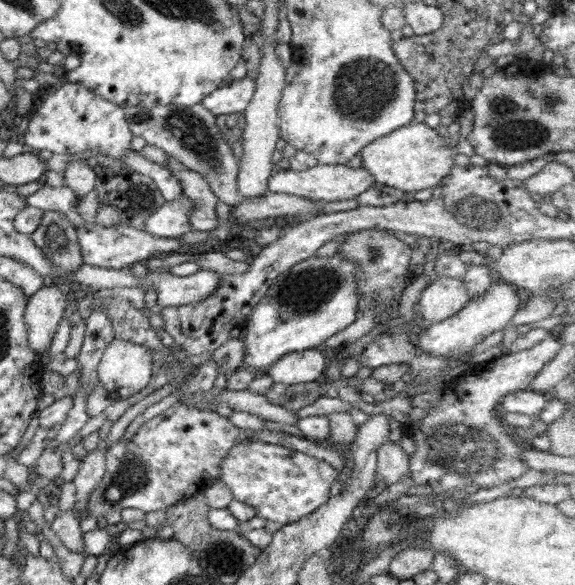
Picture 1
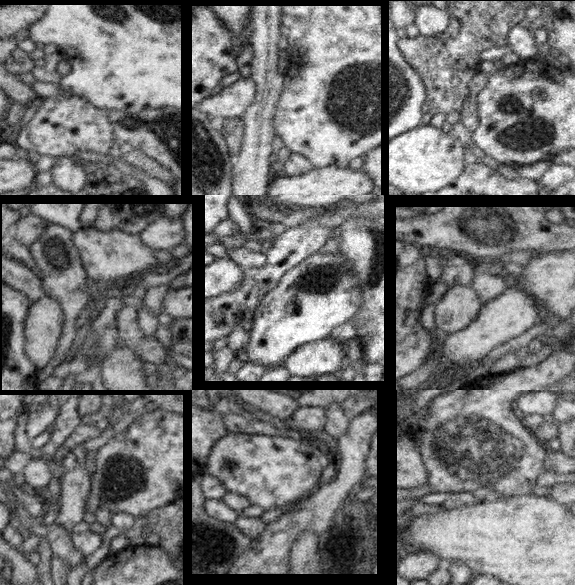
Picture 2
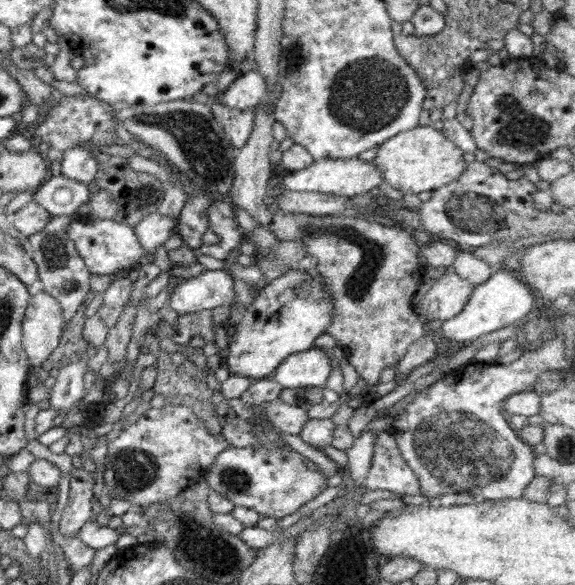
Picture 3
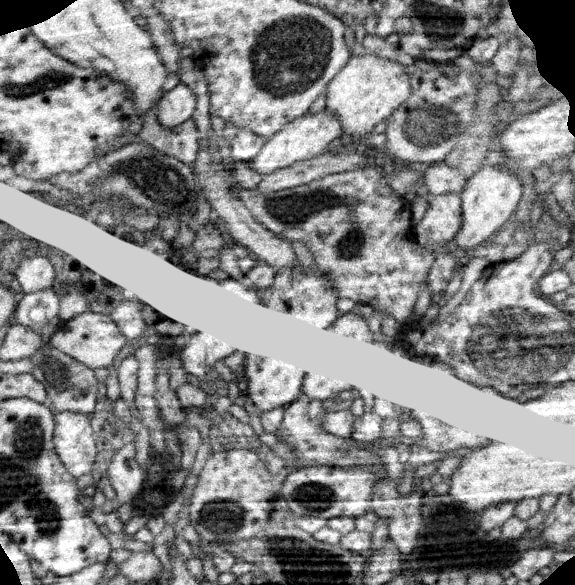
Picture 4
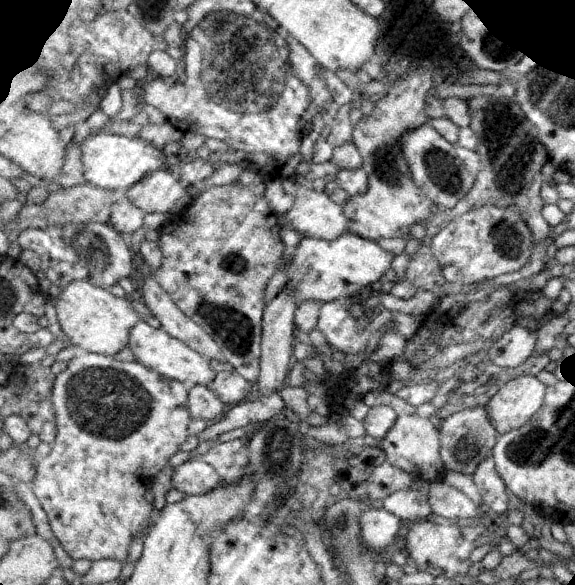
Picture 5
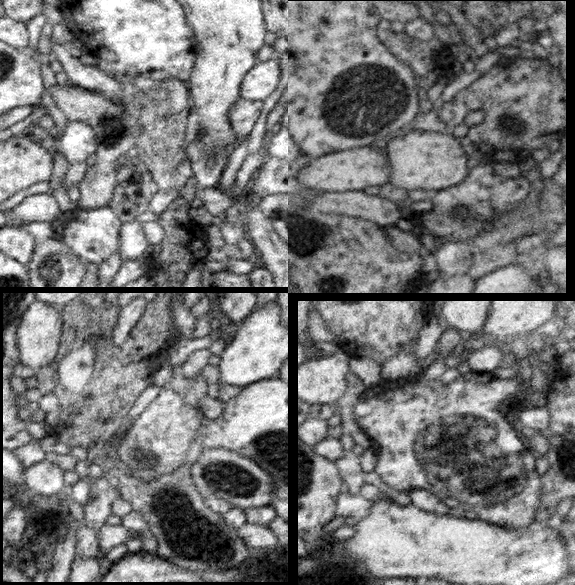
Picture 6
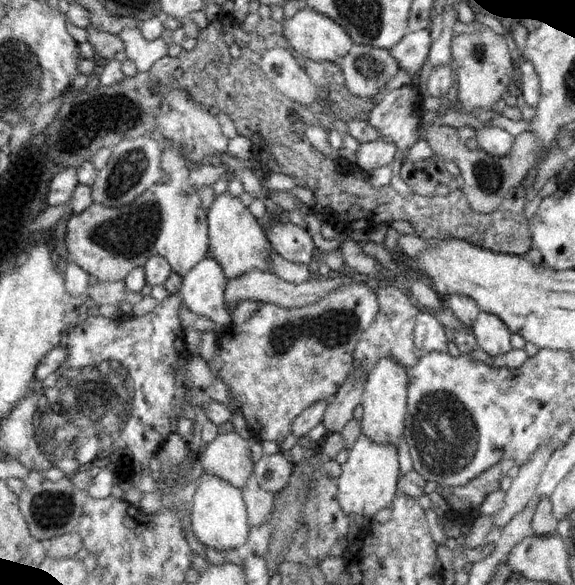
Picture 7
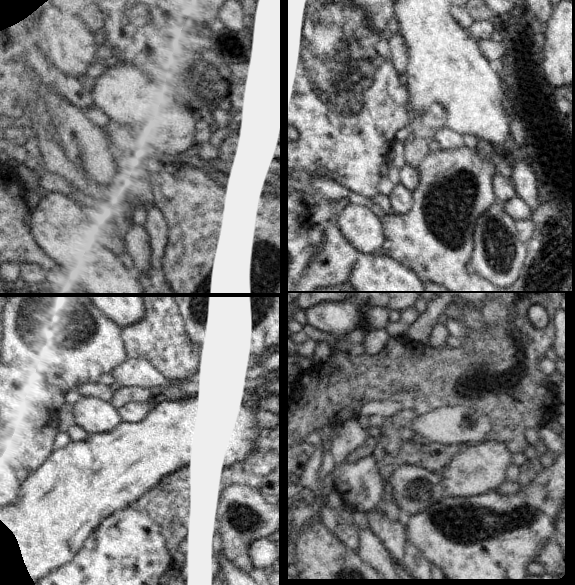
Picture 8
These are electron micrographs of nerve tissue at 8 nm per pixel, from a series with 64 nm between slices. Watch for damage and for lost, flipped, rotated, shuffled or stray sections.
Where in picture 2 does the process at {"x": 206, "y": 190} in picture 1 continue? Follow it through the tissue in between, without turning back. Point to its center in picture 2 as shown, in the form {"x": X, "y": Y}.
{"x": 211, "y": 203}

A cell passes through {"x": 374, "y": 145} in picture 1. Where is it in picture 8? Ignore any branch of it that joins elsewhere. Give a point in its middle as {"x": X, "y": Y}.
{"x": 61, "y": 229}

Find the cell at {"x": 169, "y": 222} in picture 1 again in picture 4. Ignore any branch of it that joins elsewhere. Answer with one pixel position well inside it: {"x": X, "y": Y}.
{"x": 128, "y": 318}

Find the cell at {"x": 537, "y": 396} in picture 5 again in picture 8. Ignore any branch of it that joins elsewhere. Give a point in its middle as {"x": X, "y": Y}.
{"x": 477, "y": 469}

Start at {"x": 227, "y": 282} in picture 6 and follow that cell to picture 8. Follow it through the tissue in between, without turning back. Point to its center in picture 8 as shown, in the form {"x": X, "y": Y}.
{"x": 337, "y": 317}

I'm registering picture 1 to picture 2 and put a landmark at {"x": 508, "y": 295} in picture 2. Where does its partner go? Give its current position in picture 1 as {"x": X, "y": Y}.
{"x": 496, "y": 283}

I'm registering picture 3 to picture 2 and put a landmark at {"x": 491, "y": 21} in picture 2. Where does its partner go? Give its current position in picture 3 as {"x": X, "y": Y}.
{"x": 486, "y": 20}

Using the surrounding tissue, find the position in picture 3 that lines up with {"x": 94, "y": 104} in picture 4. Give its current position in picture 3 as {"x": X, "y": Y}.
{"x": 183, "y": 47}

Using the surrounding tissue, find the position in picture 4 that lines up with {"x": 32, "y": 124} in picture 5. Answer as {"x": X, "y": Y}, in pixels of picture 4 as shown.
{"x": 566, "y": 143}

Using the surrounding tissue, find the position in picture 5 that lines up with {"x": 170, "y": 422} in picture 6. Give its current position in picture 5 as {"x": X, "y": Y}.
{"x": 462, "y": 254}

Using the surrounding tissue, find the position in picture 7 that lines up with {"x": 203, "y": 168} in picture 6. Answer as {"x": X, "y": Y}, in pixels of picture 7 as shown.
{"x": 426, "y": 247}

